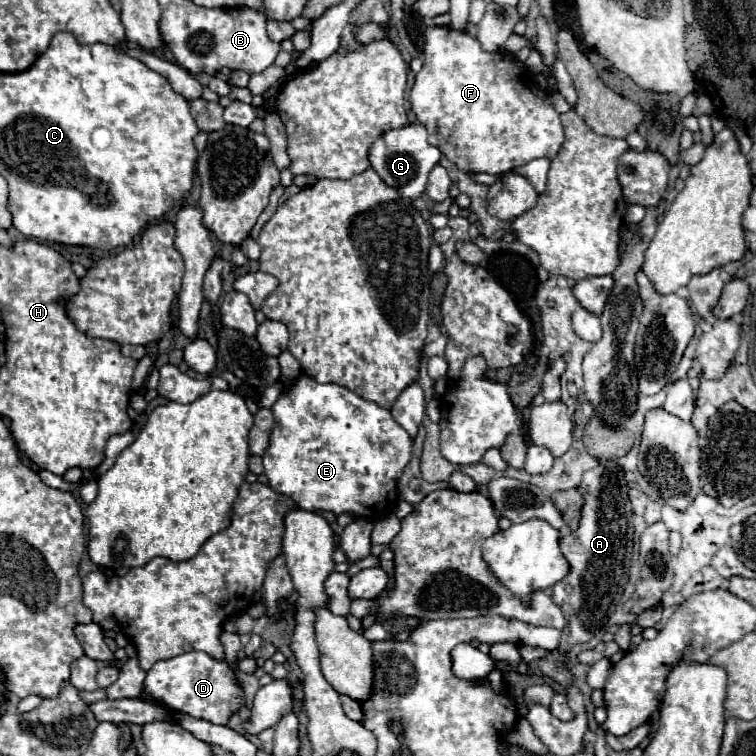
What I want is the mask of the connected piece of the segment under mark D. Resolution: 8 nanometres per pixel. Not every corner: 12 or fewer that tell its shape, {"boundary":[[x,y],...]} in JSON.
{"boundary":[[181,653],[147,671],[171,709],[227,725],[245,691],[227,661]]}

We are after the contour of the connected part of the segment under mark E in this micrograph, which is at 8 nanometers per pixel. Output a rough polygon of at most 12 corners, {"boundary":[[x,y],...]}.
{"boundary":[[301,375],[263,467],[305,511],[377,521],[413,439],[389,409]]}

